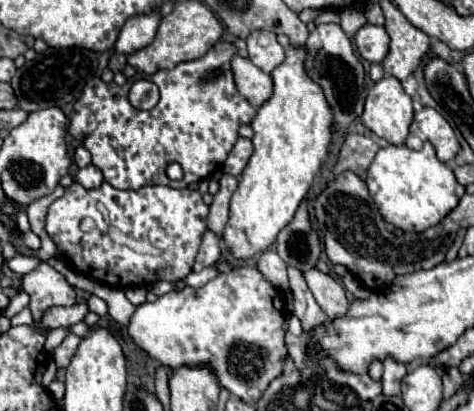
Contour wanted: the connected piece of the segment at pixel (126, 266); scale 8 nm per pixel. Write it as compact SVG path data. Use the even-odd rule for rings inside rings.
M72 183L64 197L56 199L46 217L46 231L54 239L60 255L68 261L68 265L94 281L108 283L112 287L124 289L128 285L152 285L156 281L178 281L184 279L194 265L202 235L206 231L208 205L202 201L198 191L188 187L172 189L172 187L142 187L136 191L120 191L110 183L102 183L98 189L84 189L80 183ZM92 217L96 221L96 229L90 233L80 231L80 219ZM136 241L152 245L156 251L140 251Z

